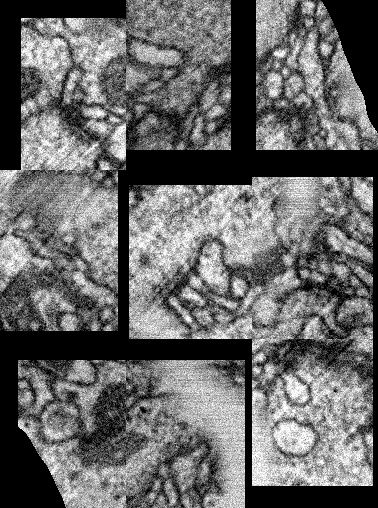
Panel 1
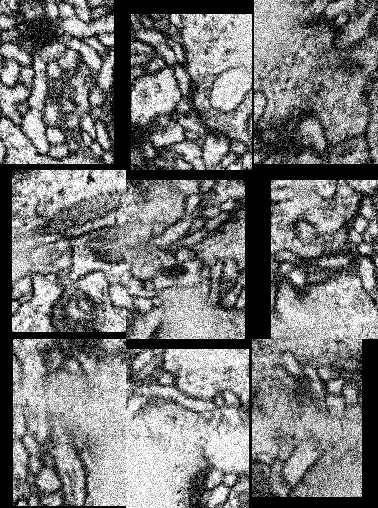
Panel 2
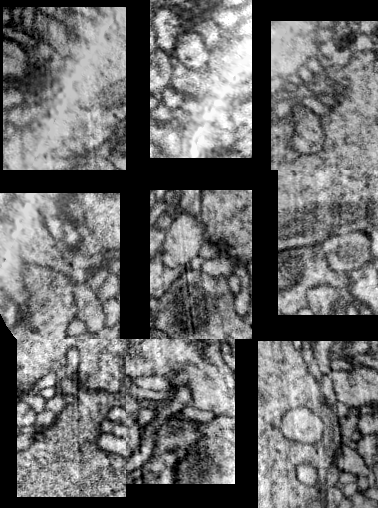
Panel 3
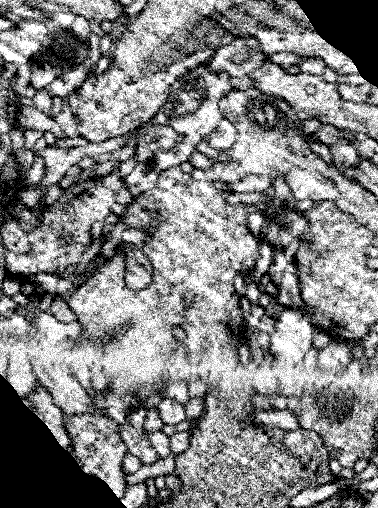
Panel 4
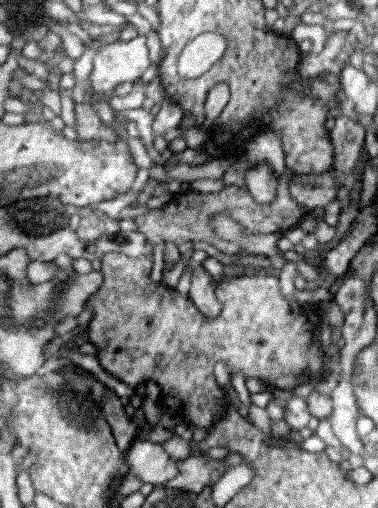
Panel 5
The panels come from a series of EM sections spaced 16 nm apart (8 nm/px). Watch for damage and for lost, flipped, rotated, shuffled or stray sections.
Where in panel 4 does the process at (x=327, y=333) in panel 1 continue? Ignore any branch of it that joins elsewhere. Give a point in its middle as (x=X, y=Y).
(x=15, y=238)

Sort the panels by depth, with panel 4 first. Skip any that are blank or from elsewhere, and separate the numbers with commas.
4, 3, 2, 5, 1

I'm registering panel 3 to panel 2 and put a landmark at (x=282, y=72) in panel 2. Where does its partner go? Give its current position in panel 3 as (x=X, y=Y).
(x=272, y=472)

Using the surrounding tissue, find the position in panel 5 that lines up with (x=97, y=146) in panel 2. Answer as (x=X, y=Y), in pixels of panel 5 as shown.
(x=60, y=122)

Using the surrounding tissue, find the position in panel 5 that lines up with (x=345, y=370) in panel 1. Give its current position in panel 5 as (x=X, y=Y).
(x=267, y=100)

